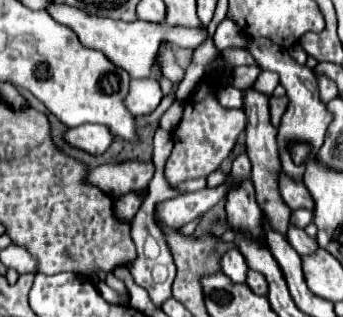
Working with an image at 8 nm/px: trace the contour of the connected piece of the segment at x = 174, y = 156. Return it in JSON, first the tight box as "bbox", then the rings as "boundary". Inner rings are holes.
{"bbox":[163,76,245,186],"boundary":[[[203,76],[201,84],[193,90],[191,98],[185,102],[183,118],[173,132],[173,152],[165,162],[163,174],[171,186],[179,186],[185,180],[209,176],[219,164],[231,154],[237,136],[245,130],[243,110],[223,110],[217,102],[217,88],[211,76]]]}

